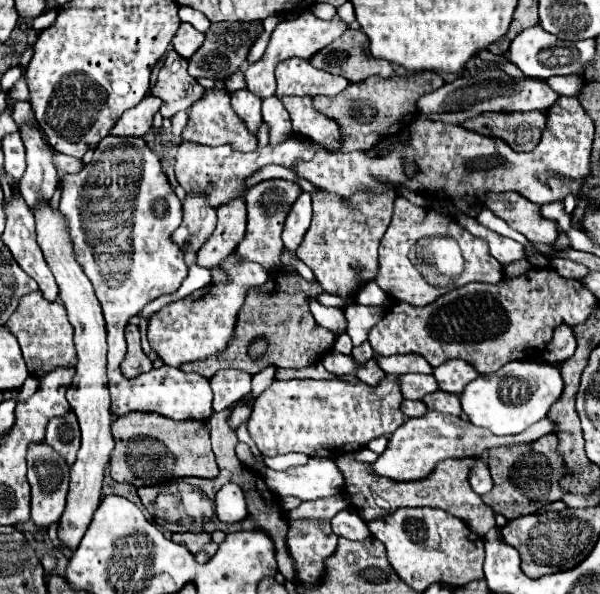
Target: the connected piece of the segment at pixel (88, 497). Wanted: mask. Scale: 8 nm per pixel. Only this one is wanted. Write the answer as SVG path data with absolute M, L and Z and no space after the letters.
M39 199L35 209L35 221L37 221L37 241L45 255L45 261L59 285L59 299L63 301L69 321L75 329L75 349L77 349L77 367L75 377L67 389L67 401L73 409L73 413L79 419L81 427L81 449L77 453L77 461L71 467L71 487L67 495L67 507L59 521L59 539L75 551L79 541L83 539L91 517L95 509L101 503L101 481L103 481L103 469L109 463L109 455L113 451L113 437L111 437L111 413L109 413L109 387L107 387L107 329L101 305L95 297L93 285L75 261L71 235L67 229L67 221L59 209L51 205L47 199Z

